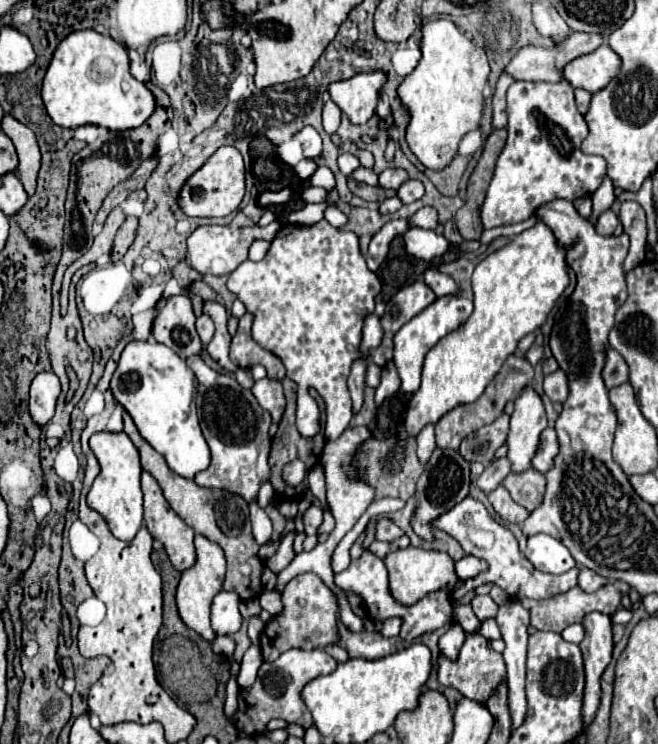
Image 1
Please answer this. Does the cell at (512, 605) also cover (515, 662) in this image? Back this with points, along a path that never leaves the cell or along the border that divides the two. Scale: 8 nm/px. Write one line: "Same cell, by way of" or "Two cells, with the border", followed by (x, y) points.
Same cell, by way of (510, 635)

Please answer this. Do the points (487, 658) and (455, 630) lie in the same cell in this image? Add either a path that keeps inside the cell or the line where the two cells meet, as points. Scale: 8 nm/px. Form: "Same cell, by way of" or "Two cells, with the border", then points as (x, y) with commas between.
Two cells, with the border (440, 653), (443, 653), (450, 661), (456, 662), (458, 660), (461, 648), (465, 642), (466, 633)

